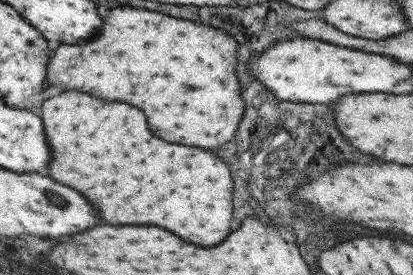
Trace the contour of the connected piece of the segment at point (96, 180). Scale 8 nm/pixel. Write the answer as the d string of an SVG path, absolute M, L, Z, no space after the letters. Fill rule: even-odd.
M64 91L44 101L42 117L52 149L48 177L80 189L102 221L112 225L158 225L200 247L214 247L228 237L232 177L228 167L212 153L166 143L148 131L140 109L100 101L80 91Z

